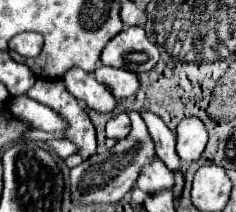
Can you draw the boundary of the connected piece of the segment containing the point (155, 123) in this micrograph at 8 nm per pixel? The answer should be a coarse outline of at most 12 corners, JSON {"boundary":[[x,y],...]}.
{"boundary":[[139,112],[147,124],[157,156],[169,170],[181,160],[175,136],[153,112]]}

